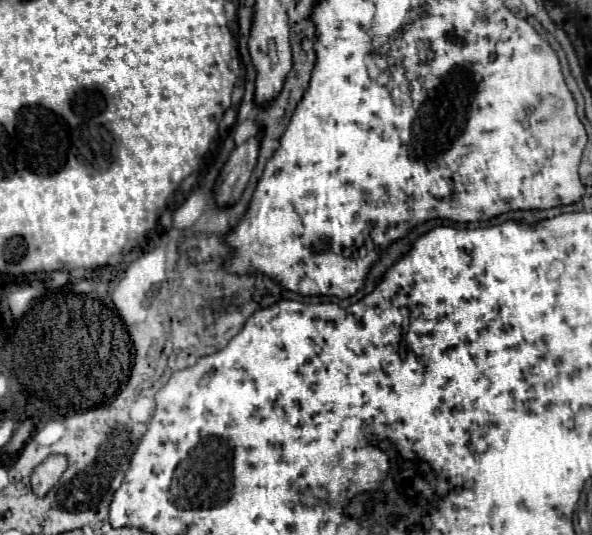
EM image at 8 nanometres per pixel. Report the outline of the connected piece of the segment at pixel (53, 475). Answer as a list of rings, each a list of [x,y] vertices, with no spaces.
[[[64,454],[48,456],[42,464],[38,464],[34,468],[34,474],[32,474],[32,490],[38,496],[44,496],[60,480],[60,476],[64,474],[66,468],[68,468],[68,458]]]

